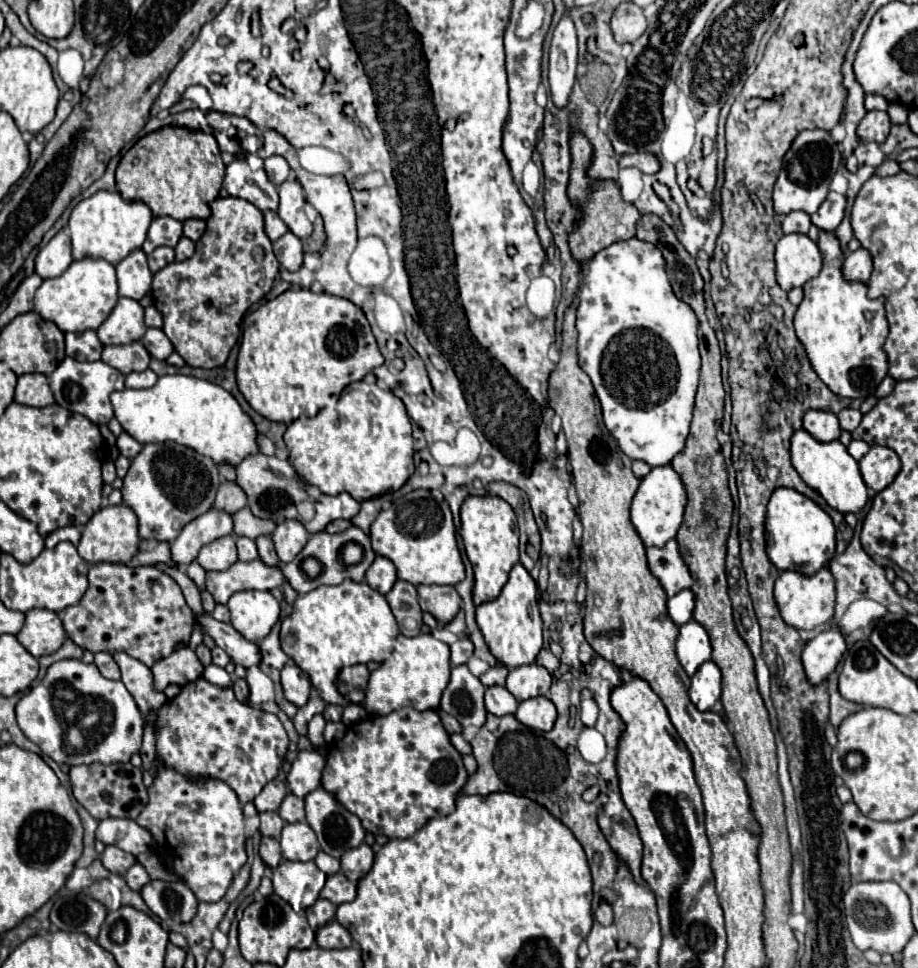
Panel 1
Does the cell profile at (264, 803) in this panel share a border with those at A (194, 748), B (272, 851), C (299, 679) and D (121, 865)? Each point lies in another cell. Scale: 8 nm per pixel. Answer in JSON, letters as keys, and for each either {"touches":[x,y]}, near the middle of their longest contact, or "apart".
{"A":{"touches":[263,787]},"B":"apart","C":"apart","D":"apart"}

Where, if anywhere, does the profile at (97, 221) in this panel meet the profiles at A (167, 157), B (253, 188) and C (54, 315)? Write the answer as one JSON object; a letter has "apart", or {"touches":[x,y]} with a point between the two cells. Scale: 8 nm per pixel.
{"A":{"touches":[136,201]},"B":"apart","C":{"touches":[96,258]}}

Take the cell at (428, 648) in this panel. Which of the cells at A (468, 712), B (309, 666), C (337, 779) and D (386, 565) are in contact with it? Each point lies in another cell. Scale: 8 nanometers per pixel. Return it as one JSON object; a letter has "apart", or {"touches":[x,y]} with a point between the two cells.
{"A":{"touches":[445,688]},"B":{"touches":[392,648]},"C":{"touches":[400,708]},"D":"apart"}

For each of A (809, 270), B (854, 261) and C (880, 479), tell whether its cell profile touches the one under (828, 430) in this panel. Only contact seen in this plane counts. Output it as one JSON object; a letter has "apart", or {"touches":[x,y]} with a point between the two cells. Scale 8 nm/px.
{"A":"apart","B":"apart","C":"apart"}

